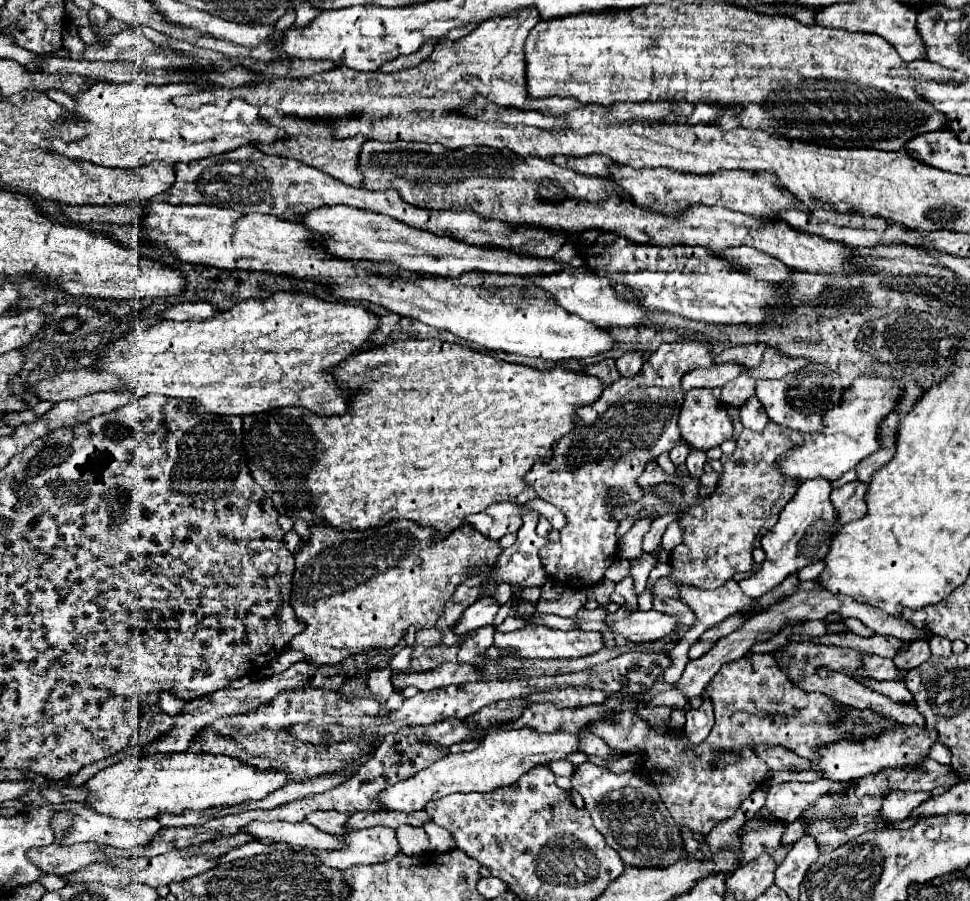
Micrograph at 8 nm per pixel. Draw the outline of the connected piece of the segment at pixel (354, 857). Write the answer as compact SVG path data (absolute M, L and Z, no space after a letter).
M374 826L374 828L368 828L368 830L350 832L350 834L344 836L344 842L346 842L346 848L342 848L342 850L334 850L330 854L318 854L318 852L314 852L314 854L318 858L322 858L322 862L326 866L346 870L346 868L350 868L354 864L378 864L378 862L386 862L386 860L394 858L400 852L396 830L394 828L386 828L386 826Z

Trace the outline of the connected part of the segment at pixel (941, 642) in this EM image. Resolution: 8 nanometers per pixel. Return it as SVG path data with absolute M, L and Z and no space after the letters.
M934 636L934 638L930 640L930 648L932 648L932 654L934 654L934 656L950 656L950 654L952 654L952 644L950 644L950 640L940 638L940 636Z

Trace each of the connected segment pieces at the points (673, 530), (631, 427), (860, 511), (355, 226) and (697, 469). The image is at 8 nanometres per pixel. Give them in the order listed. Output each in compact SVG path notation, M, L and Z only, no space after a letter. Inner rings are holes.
M678 522L668 524L668 528L666 528L664 536L662 536L662 548L670 552L670 550L672 550L674 546L678 546L680 542L682 542L682 526L680 526Z
M684 340L662 344L644 362L640 374L634 378L620 378L608 386L596 402L578 408L574 430L554 442L552 456L548 460L538 460L524 476L524 484L532 486L538 498L558 506L566 516L560 540L548 542L538 552L552 580L560 584L574 582L576 586L594 586L604 578L606 568L614 560L618 528L612 508L606 506L606 494L618 488L624 502L642 498L638 476L644 472L644 466L662 452L670 452L682 440L678 434L678 410L684 402L680 378L690 370L708 368L712 364L714 358L702 342ZM592 536L596 542L594 550Z
M848 482L842 488L832 490L830 500L836 508L840 524L858 520L866 514L866 502L864 502L866 486L868 484L862 484L862 482Z
M324 206L322 210L310 210L304 218L304 226L316 234L326 234L326 250L334 250L338 258L348 260L372 260L372 262L392 262L400 270L416 274L434 276L458 276L470 270L514 274L514 276L546 276L562 270L552 258L532 258L520 256L506 250L490 250L470 246L452 238L438 238L436 234L426 234L424 230L414 230L404 222L386 218L382 214L370 214L370 210L354 210L350 206Z
M690 450L690 456L686 460L686 468L694 480L698 480L704 474L704 470L702 470L704 464L706 464L706 454L698 454L698 450Z

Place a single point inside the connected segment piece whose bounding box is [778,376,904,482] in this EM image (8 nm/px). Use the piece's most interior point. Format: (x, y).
(849, 435)

